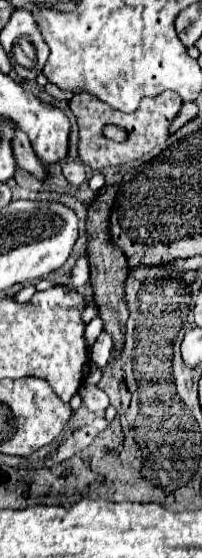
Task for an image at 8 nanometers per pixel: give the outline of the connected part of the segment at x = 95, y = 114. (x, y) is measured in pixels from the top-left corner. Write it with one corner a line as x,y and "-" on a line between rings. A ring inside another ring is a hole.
164,91
162,95
154,99
144,99
134,113
120,113
114,111
112,107
106,107
104,103
98,103
92,95
76,95
70,101
70,111
76,117
78,123
78,157
82,159
84,165
88,165
92,171
102,173
106,167
120,167
124,163
142,159
142,155
150,153
152,149
164,145
168,139
168,127
172,121
178,117
178,111
182,107
182,99
174,91
-
106,125
118,125
122,127
128,137
126,141
112,141
104,135

